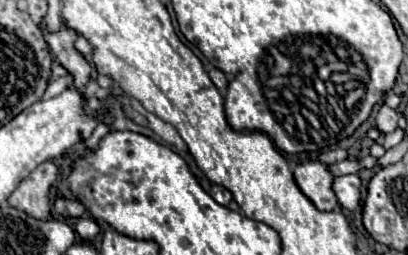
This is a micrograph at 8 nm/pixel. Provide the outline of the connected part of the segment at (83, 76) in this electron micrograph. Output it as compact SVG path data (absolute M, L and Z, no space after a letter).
M44 20L40 22L40 30L42 30L42 36L44 36L44 42L46 42L46 48L48 48L50 56L54 56L56 62L60 66L64 66L66 72L72 76L72 88L76 88L84 98L88 98L88 94L86 94L84 88L90 82L92 66L74 48L78 32L74 28L68 28L66 24L62 24L62 28L58 32L50 32L46 28Z

